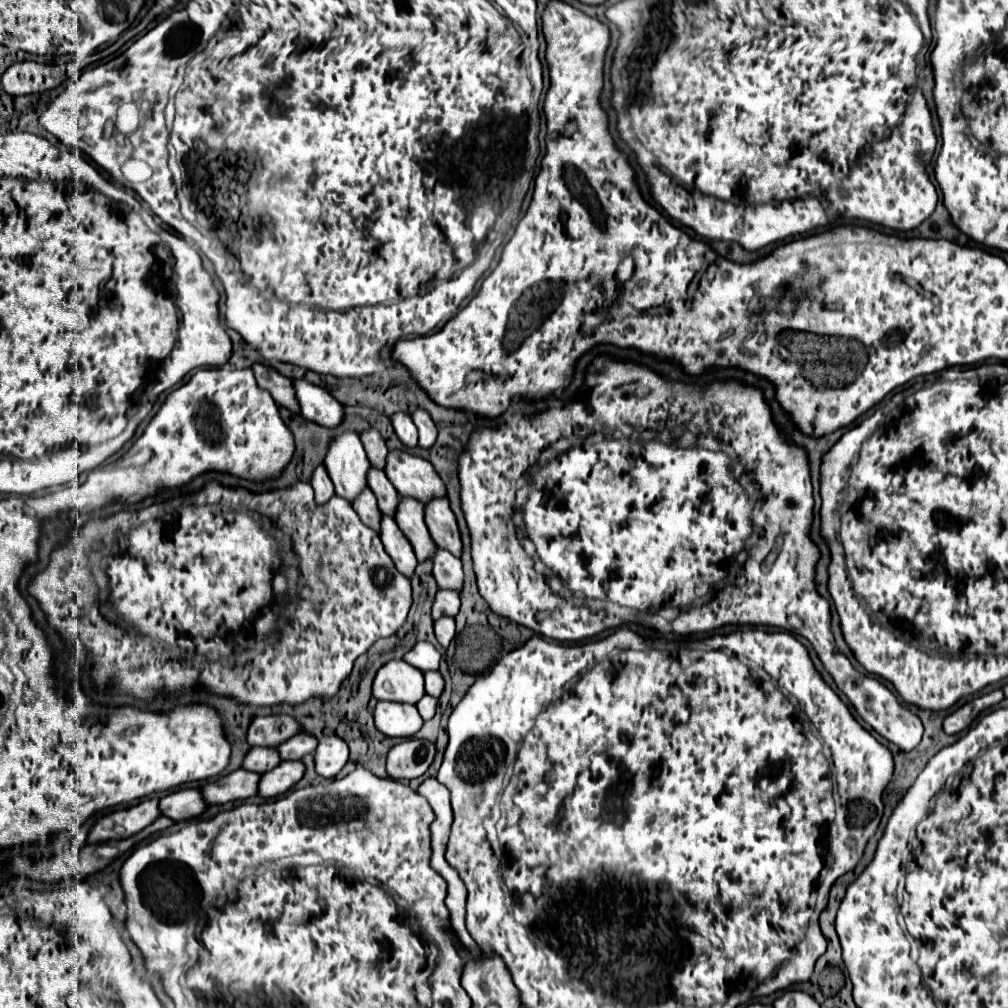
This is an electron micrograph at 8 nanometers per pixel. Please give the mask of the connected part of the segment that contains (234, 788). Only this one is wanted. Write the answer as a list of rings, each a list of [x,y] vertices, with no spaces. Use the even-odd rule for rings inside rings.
[[[238,769],[218,781],[206,783],[202,787],[202,795],[210,805],[224,805],[228,801],[248,799],[248,797],[258,795],[260,777],[262,777],[260,773]]]

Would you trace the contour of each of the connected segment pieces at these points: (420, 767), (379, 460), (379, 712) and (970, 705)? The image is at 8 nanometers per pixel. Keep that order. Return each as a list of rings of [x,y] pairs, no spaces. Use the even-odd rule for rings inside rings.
[[[406,739],[388,753],[388,775],[392,779],[414,779],[426,773],[436,755],[436,745],[426,739]]]
[[[370,429],[370,431],[364,431],[360,435],[362,443],[364,443],[364,449],[368,453],[368,459],[370,463],[376,467],[376,469],[384,469],[386,465],[386,455],[388,455],[388,447],[384,443],[384,439],[380,437],[380,433],[376,429]]]
[[[378,701],[374,709],[374,721],[378,731],[388,737],[412,737],[424,723],[414,705],[390,701]]]
[[[996,689],[996,691],[984,693],[984,695],[980,695],[980,697],[972,699],[972,701],[968,701],[966,705],[958,707],[954,713],[950,713],[950,715],[944,719],[944,731],[946,731],[948,735],[960,733],[960,731],[966,729],[984,709],[998,705],[1002,699],[1004,699],[1004,693],[1002,693],[1000,689]]]

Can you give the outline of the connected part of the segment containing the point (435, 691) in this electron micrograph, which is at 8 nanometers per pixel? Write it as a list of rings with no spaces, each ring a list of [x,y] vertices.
[[[428,671],[428,673],[424,673],[424,677],[426,677],[426,693],[438,699],[442,695],[442,691],[444,691],[442,675],[438,671]]]

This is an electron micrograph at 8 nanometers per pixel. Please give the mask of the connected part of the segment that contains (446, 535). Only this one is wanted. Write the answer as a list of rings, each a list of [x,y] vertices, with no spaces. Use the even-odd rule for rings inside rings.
[[[446,499],[430,501],[426,507],[426,525],[434,543],[440,549],[450,551],[454,557],[462,555],[462,539],[456,525],[456,517]]]

